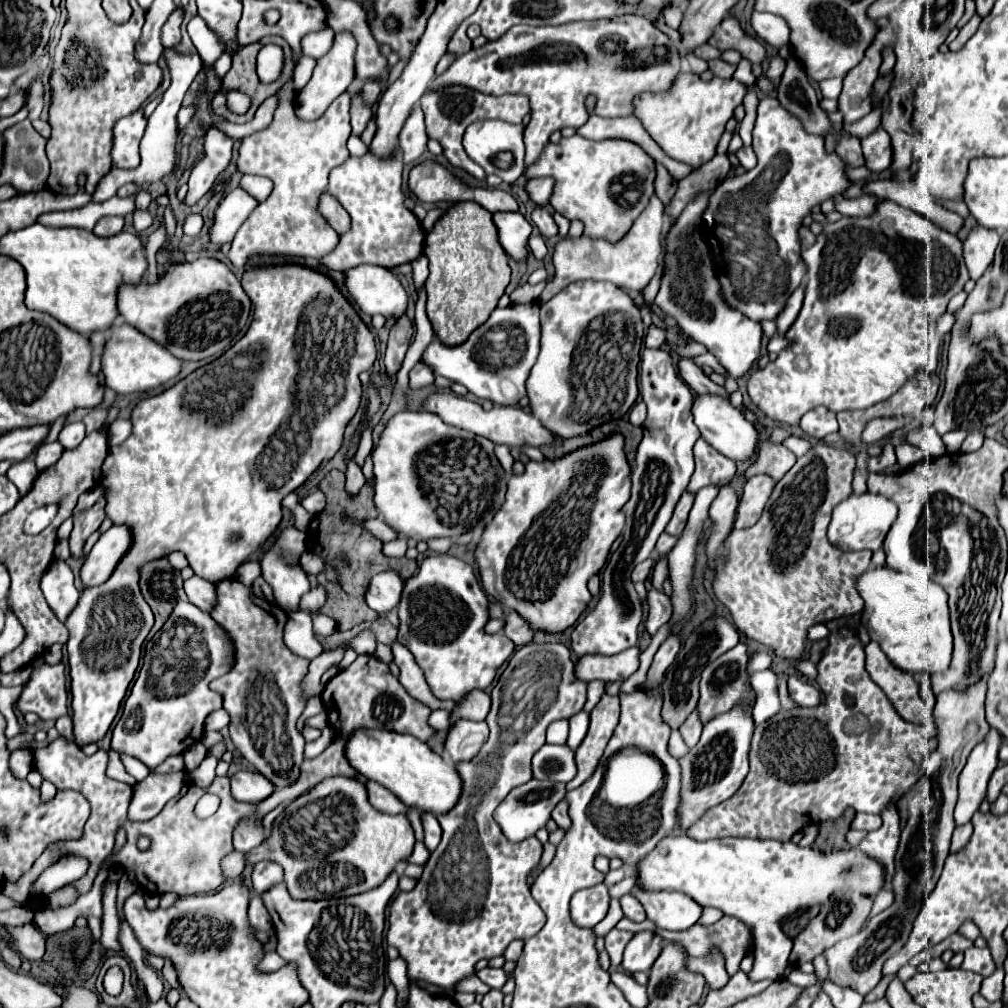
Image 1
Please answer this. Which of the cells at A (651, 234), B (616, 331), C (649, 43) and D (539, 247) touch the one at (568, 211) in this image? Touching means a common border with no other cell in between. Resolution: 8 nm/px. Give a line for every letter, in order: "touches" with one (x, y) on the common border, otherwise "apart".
A: touches (625, 234)
B: apart
C: touches (539, 154)
D: apart

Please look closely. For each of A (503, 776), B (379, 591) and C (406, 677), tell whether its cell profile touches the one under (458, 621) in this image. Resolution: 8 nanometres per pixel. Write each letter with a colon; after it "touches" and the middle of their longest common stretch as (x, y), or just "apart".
A: touches (510, 655)
B: touches (401, 594)
C: touches (423, 673)

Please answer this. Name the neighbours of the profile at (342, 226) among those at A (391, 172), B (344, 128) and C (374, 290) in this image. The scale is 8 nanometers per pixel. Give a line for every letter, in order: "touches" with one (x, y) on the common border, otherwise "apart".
A: touches (344, 208)
B: touches (323, 216)
C: apart

